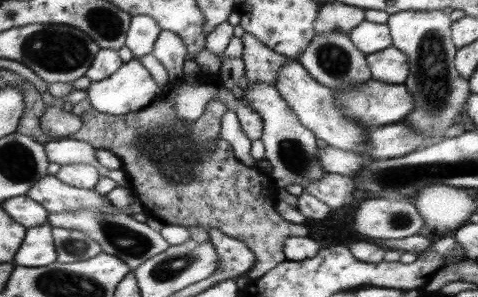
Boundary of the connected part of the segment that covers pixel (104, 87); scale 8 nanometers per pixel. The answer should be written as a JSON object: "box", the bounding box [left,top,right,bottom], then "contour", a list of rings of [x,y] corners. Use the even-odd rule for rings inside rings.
{"box":[86,59,160,115],"contour":[[[133,59],[124,62],[117,72],[114,72],[109,78],[99,82],[91,82],[91,86],[86,89],[89,103],[93,105],[93,109],[112,115],[122,115],[128,112],[141,110],[145,106],[149,106],[153,100],[156,100],[160,90],[155,83],[153,77],[139,59]]]}

